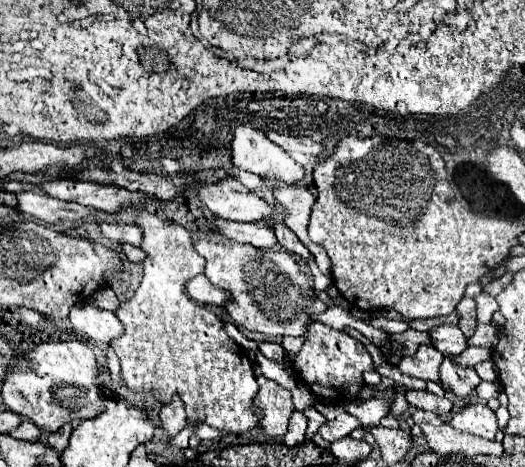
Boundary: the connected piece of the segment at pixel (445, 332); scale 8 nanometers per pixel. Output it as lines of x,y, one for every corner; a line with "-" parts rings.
453,323
439,325
439,327
431,329
429,335
433,339
433,347
437,351
441,351
443,355
459,355
459,353
463,353
467,349
467,337

